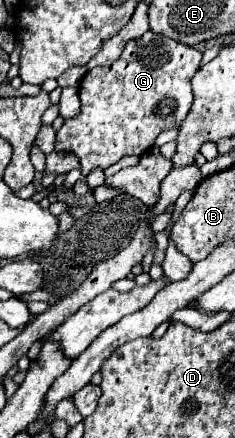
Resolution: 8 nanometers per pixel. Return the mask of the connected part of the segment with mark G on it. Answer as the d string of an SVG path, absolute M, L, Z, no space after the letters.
M147 31L143 37L129 41L109 69L95 67L83 77L79 85L81 115L67 119L55 141L55 151L71 151L81 161L83 177L73 187L77 195L89 191L85 177L93 167L107 169L125 155L143 155L161 131L183 123L193 103L189 77L199 67L201 53L197 49Z

